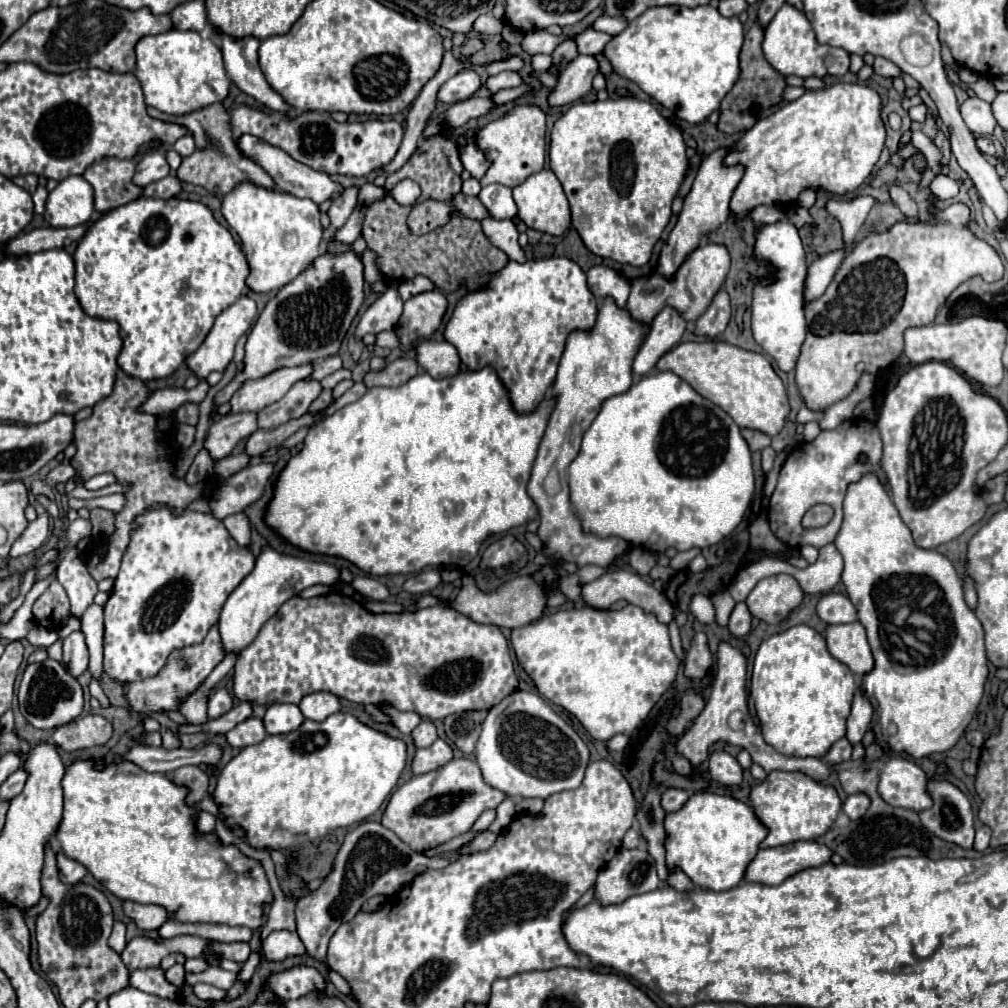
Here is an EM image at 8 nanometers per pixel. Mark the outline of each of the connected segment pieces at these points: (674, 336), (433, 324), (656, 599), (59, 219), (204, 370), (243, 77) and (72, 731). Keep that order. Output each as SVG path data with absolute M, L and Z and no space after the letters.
M664 306L656 314L648 336L642 342L642 346L634 358L634 374L642 376L642 374L650 372L654 368L654 364L658 362L658 358L680 342L684 330L686 330L686 320L674 308Z
M422 292L404 302L402 324L398 320L394 332L400 344L410 346L430 338L446 314L446 296L442 292Z
M612 570L608 574L604 574L602 578L590 582L590 584L584 584L582 598L586 600L586 604L590 604L594 608L604 608L604 610L610 608L610 604L624 598L626 602L640 606L646 614L654 614L662 624L670 624L674 620L674 608L672 608L670 600L660 590L656 590L650 582L646 582L642 576L638 576L636 572L630 572L630 570Z
M82 176L62 180L46 200L44 218L50 226L78 226L90 220L94 212L92 186Z
M240 296L230 308L226 308L226 310L216 318L216 322L214 322L210 334L206 336L206 340L202 342L202 346L200 346L194 354L190 354L190 356L186 358L188 368L190 368L200 380L204 380L204 378L206 378L210 372L214 372L214 370L220 370L220 372L222 372L222 370L230 364L230 360L232 360L232 356L234 356L234 346L236 346L238 338L250 330L250 326L254 324L254 320L256 320L256 302L254 302L252 298L248 298L248 296Z
M220 36L220 46L224 54L224 66L230 80L248 96L256 98L260 104L274 112L290 112L294 110L272 86L266 82L260 66L258 66L258 38L242 38L234 40L230 36Z
M88 714L70 724L58 726L52 734L52 742L66 752L92 748L98 744L106 744L112 736L112 726L104 716Z

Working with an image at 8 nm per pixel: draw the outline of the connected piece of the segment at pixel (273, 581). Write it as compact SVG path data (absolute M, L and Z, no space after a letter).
M266 546L262 550L262 554L258 556L254 570L240 582L240 586L228 596L226 604L222 606L222 612L218 618L218 630L220 630L224 652L240 654L246 646L250 646L256 640L256 636L260 634L262 626L278 612L278 608L288 598L296 596L300 590L314 586L314 584L334 586L338 582L338 578L340 578L338 570L330 564L284 556Z

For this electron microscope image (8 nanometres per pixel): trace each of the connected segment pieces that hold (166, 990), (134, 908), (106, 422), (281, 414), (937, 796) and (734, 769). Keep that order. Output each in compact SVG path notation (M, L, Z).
M134 970L130 972L130 986L163 999L180 998L180 989L166 982L162 970Z
M124 902L124 912L138 924L140 930L146 930L146 932L156 932L164 922L170 920L168 910L158 904Z
M118 370L114 390L108 398L98 402L92 408L92 416L88 416L82 422L76 422L74 426L74 446L76 446L76 456L70 460L70 464L76 468L83 481L91 477L102 474L102 472L112 472L116 474L118 482L130 482L132 490L126 494L128 502L126 506L118 512L116 516L116 532L104 540L92 542L92 550L96 550L100 544L106 544L106 554L102 562L96 568L90 568L90 574L94 580L102 578L116 578L122 556L130 544L130 532L138 528L136 518L154 506L166 506L170 508L172 514L182 514L182 510L196 498L202 496L206 484L198 486L188 486L184 480L174 478L174 462L168 460L168 456L174 454L170 442L164 438L160 440L154 426L156 426L156 416L136 412L138 406L146 400L148 390L142 380L130 378L122 370Z
M316 380L296 382L280 400L276 400L274 404L258 410L258 414L256 414L258 428L274 430L274 428L286 424L288 420L300 418L302 414L306 414L308 406L312 404L312 400L320 392L322 392L322 386Z
M930 780L934 806L920 814L926 830L962 848L974 846L974 814L970 800L950 782Z
M712 752L710 758L710 776L724 784L724 786L736 786L742 782L742 768L740 764L736 762L736 758L732 758L730 754L726 752Z

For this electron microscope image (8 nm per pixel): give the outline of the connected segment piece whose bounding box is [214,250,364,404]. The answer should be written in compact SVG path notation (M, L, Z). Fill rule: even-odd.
M350 250L346 254L322 254L294 282L286 284L262 310L248 334L244 370L228 382L216 396L216 404L224 404L248 380L258 380L274 370L312 364L334 356L364 302L362 262Z

